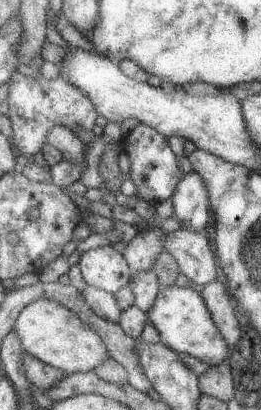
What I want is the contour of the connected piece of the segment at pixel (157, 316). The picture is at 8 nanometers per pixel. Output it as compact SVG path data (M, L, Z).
M196 286L165 287L149 310L148 321L158 330L161 341L178 353L198 357L212 366L229 359L230 343L217 327L203 293Z

